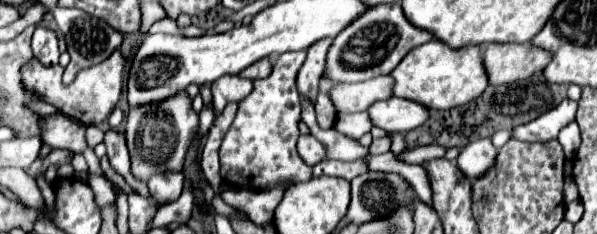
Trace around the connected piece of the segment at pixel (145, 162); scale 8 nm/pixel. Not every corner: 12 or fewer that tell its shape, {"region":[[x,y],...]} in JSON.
{"region":[[186,92],[130,108],[132,176],[182,172],[198,114]]}

